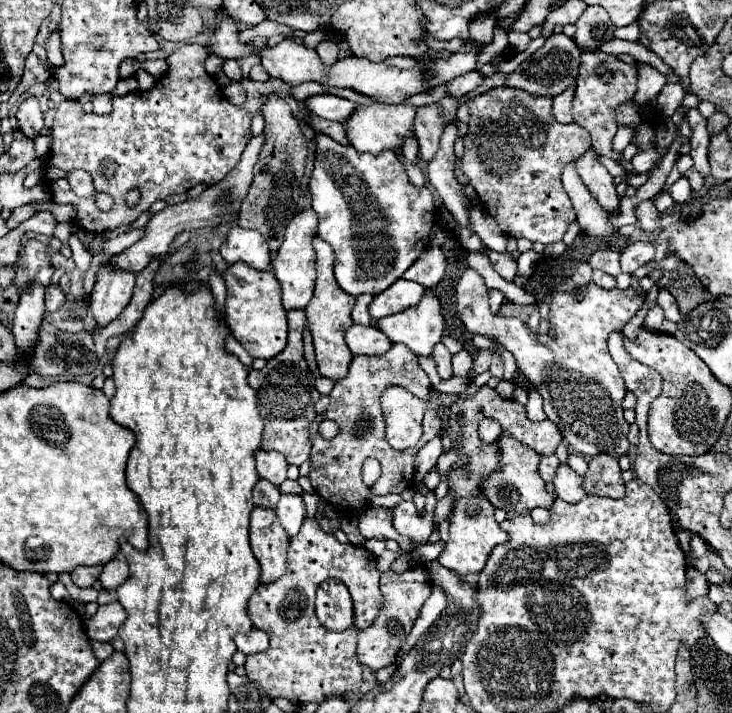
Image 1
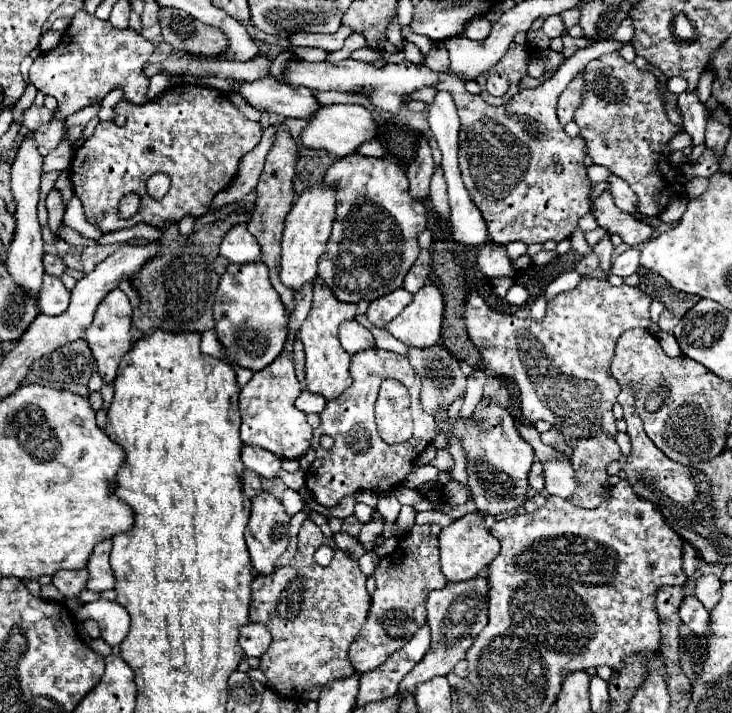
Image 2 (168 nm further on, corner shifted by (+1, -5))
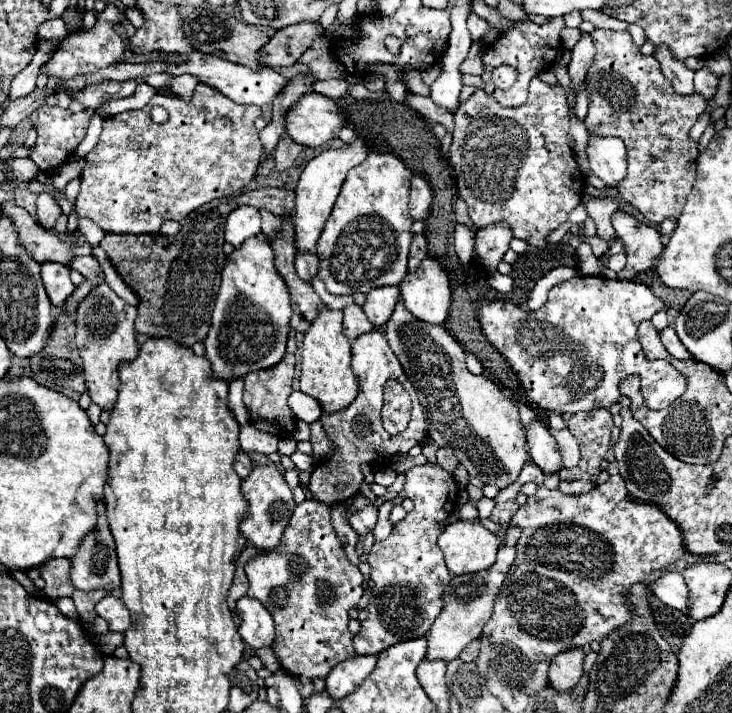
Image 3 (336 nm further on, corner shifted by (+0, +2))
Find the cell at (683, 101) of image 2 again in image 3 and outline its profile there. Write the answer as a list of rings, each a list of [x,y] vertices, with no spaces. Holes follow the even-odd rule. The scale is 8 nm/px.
[[[657,45],[653,57],[659,61],[663,75],[673,83],[677,93],[683,93],[683,95],[693,93],[693,71],[687,69],[687,65],[679,61],[667,45]]]

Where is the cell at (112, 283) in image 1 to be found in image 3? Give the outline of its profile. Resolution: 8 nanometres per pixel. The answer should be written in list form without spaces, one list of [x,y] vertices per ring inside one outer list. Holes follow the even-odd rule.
[[[97,285],[91,293],[79,303],[75,319],[75,343],[83,361],[85,387],[91,395],[91,401],[103,411],[111,411],[117,403],[119,387],[119,365],[135,361],[139,355],[139,345],[135,339],[135,321],[137,307],[127,305],[109,285]]]

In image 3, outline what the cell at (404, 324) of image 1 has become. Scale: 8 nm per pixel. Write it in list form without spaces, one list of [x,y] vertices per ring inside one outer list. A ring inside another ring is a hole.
[[[425,257],[415,273],[407,273],[399,285],[405,307],[431,325],[441,325],[449,315],[449,275],[437,257]]]

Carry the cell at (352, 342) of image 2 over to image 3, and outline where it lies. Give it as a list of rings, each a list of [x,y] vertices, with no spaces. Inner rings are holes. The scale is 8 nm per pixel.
[[[349,305],[343,309],[343,333],[353,341],[361,333],[367,333],[373,329],[373,325],[367,321],[363,309],[359,305]]]

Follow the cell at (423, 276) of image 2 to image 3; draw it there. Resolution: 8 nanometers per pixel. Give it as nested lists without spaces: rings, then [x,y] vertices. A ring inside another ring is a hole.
[[[413,235],[411,247],[409,247],[409,271],[415,271],[423,261],[423,257],[427,257],[425,235]]]

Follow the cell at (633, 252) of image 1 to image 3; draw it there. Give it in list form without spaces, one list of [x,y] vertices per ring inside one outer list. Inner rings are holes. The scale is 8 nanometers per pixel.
[[[603,253],[599,259],[603,261],[605,267],[613,269],[615,273],[619,273],[621,269],[625,269],[625,263],[627,263],[627,255],[625,255],[625,253],[615,253],[615,255],[611,255],[611,253]]]

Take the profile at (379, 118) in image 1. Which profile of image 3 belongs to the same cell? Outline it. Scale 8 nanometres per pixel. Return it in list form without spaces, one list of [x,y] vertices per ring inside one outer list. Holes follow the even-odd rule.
[[[311,91],[285,113],[285,121],[285,131],[295,143],[321,147],[325,141],[337,137],[337,129],[345,125],[345,115],[333,99]]]

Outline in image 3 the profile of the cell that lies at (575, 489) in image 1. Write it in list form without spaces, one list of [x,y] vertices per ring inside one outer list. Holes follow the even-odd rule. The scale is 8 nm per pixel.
[[[533,419],[527,427],[527,453],[543,473],[557,473],[561,469],[557,441],[539,419]]]

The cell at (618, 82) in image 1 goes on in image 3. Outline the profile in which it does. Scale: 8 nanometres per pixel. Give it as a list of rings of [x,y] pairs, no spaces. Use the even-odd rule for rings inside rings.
[[[595,29],[591,33],[595,43],[595,61],[587,71],[587,95],[589,95],[589,113],[585,125],[595,135],[619,137],[627,147],[627,175],[619,181],[617,191],[623,201],[639,209],[649,221],[661,225],[665,219],[679,219],[685,199],[695,181],[695,161],[699,157],[699,143],[689,139],[689,131],[695,125],[697,117],[705,113],[707,99],[699,93],[679,95],[671,81],[661,73],[659,63],[651,55],[643,55],[633,43],[629,31],[607,31]]]

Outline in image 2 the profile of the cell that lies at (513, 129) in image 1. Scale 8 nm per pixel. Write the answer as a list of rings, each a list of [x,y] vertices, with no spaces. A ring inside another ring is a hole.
[[[600,40],[588,48],[578,50],[562,64],[562,68],[542,82],[538,88],[520,90],[502,106],[490,106],[482,96],[466,92],[462,80],[446,76],[436,86],[448,90],[454,98],[460,116],[460,172],[462,180],[478,204],[490,240],[496,244],[508,242],[562,242],[570,238],[578,220],[590,212],[590,192],[594,188],[588,178],[584,156],[586,140],[582,136],[568,136],[556,118],[556,100],[568,82],[584,72],[584,66],[610,52],[618,52],[624,42]]]

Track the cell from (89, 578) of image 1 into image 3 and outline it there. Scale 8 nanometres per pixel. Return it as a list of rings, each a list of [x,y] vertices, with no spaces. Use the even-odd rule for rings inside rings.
[[[49,559],[39,567],[41,577],[45,579],[43,595],[47,599],[59,599],[59,597],[71,597],[75,587],[69,579],[69,559]]]

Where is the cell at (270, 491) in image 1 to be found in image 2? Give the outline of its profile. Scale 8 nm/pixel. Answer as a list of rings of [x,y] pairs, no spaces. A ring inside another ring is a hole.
[[[246,470],[244,476],[242,476],[242,488],[244,488],[244,494],[246,494],[248,498],[254,498],[254,496],[258,496],[258,494],[264,492],[258,474],[254,474],[254,472],[250,472],[250,470]]]

